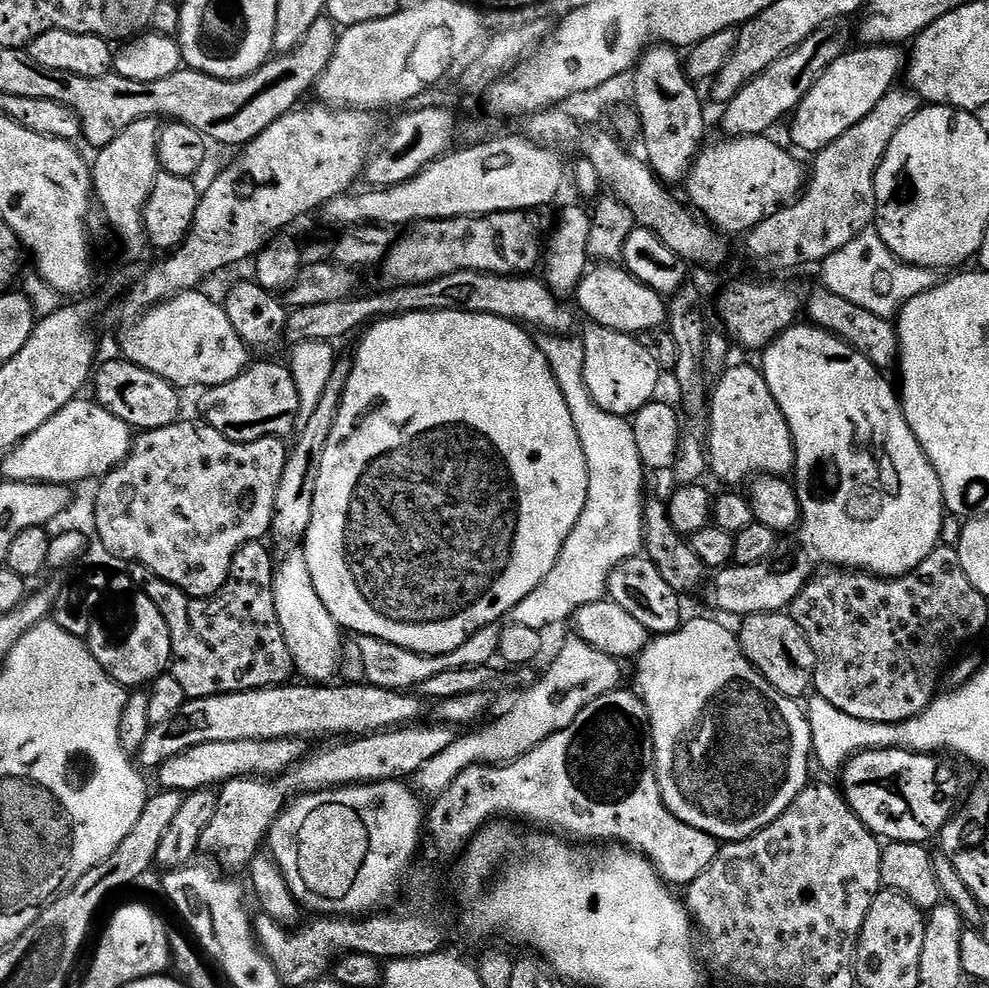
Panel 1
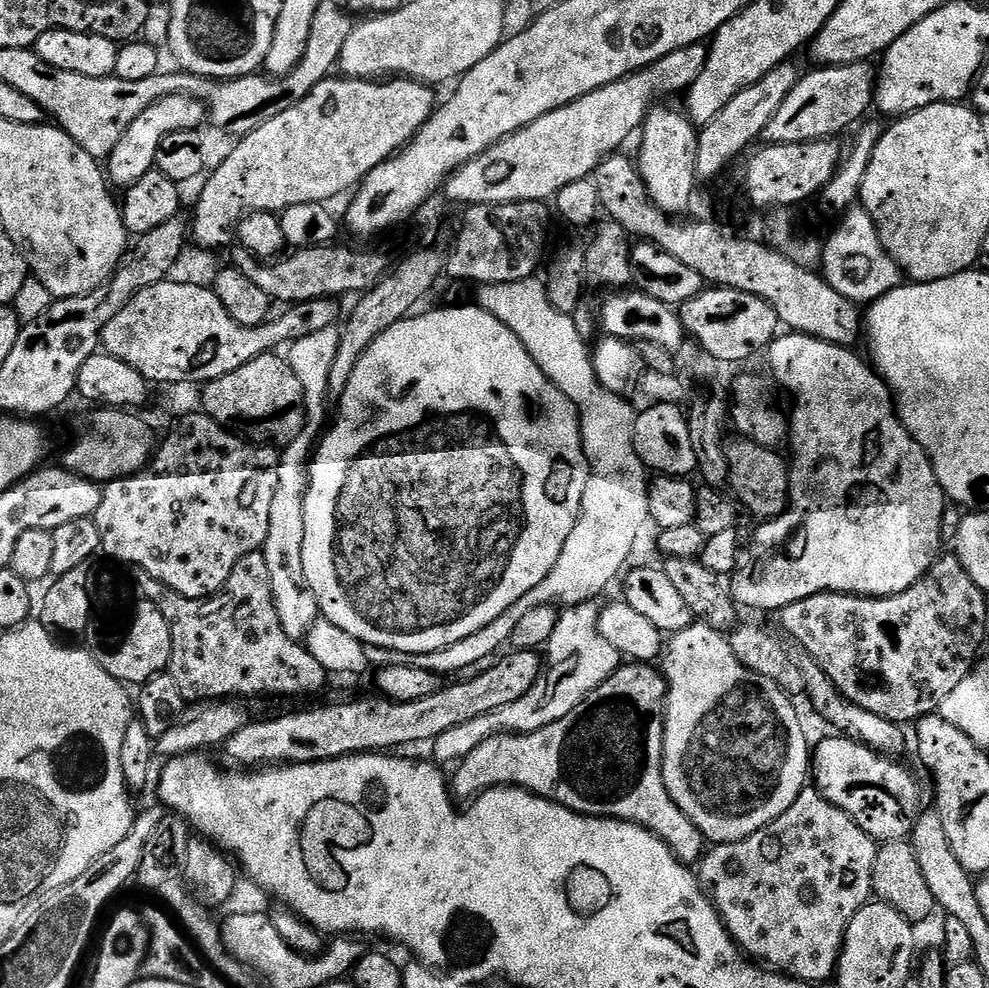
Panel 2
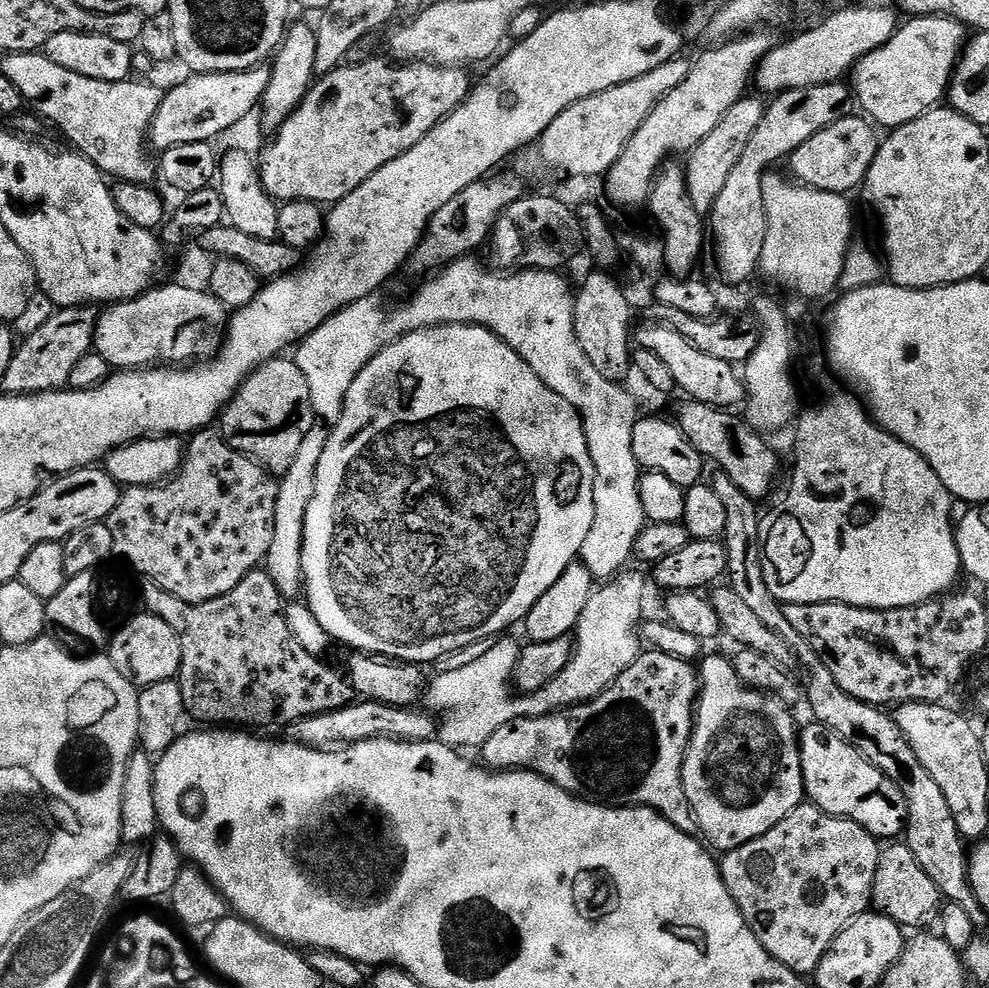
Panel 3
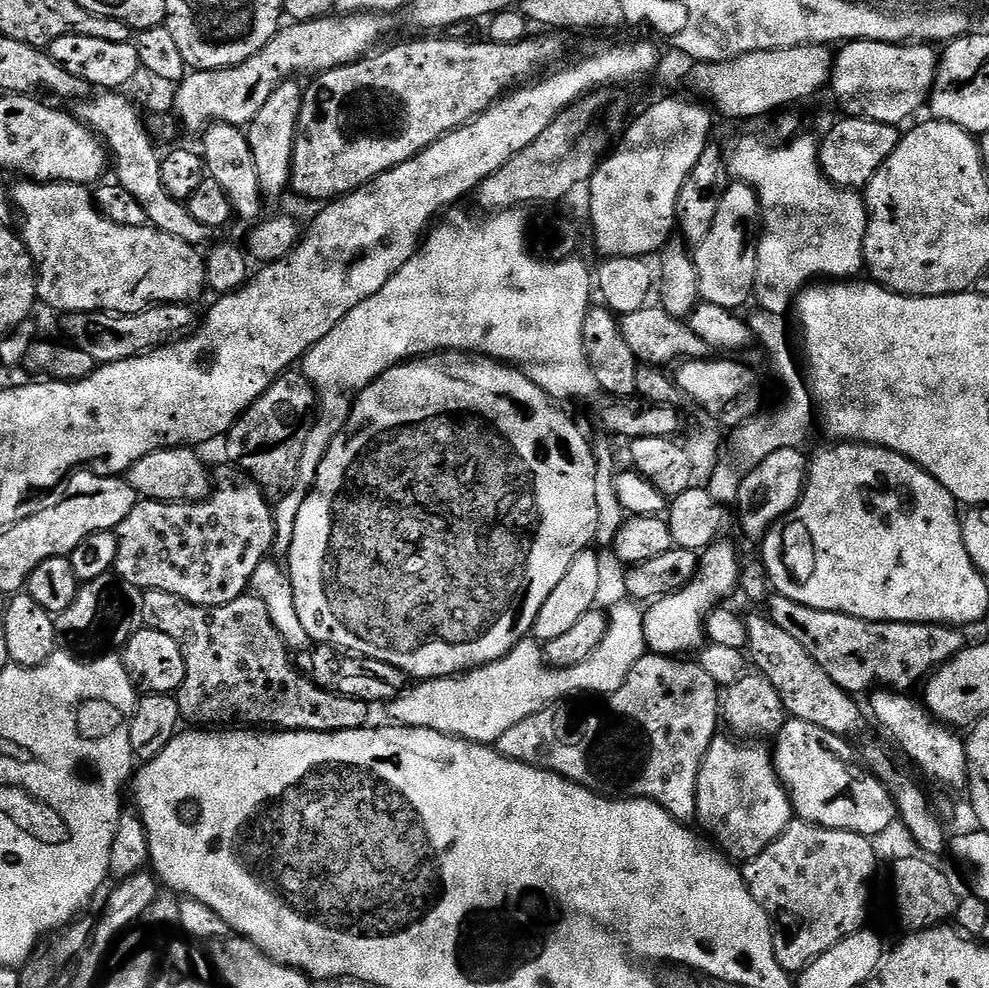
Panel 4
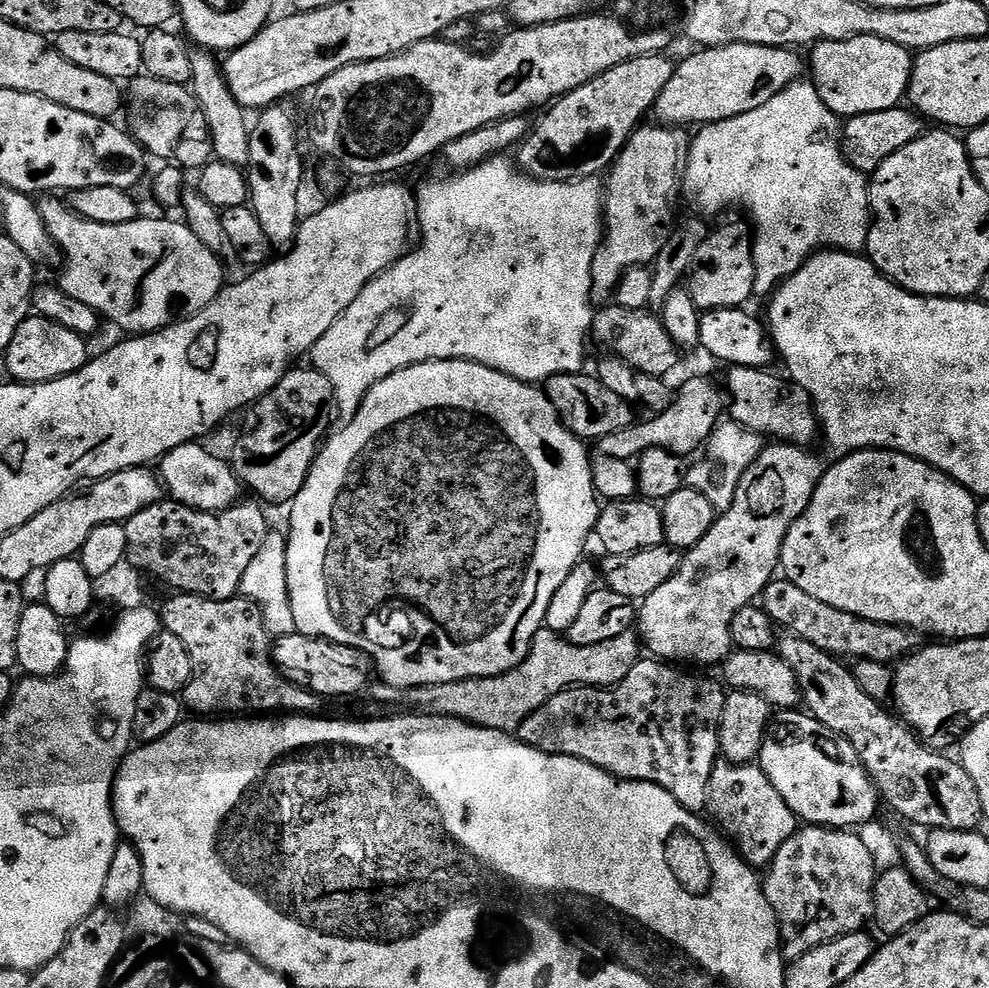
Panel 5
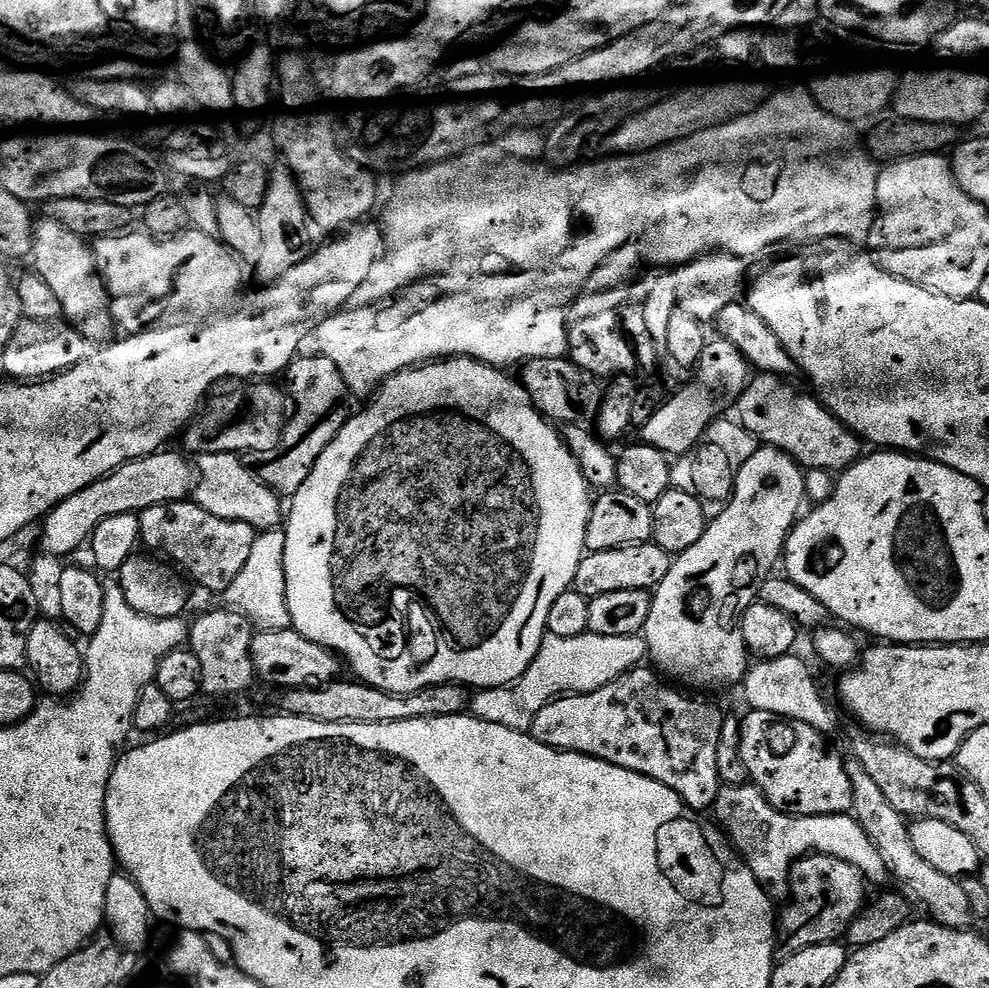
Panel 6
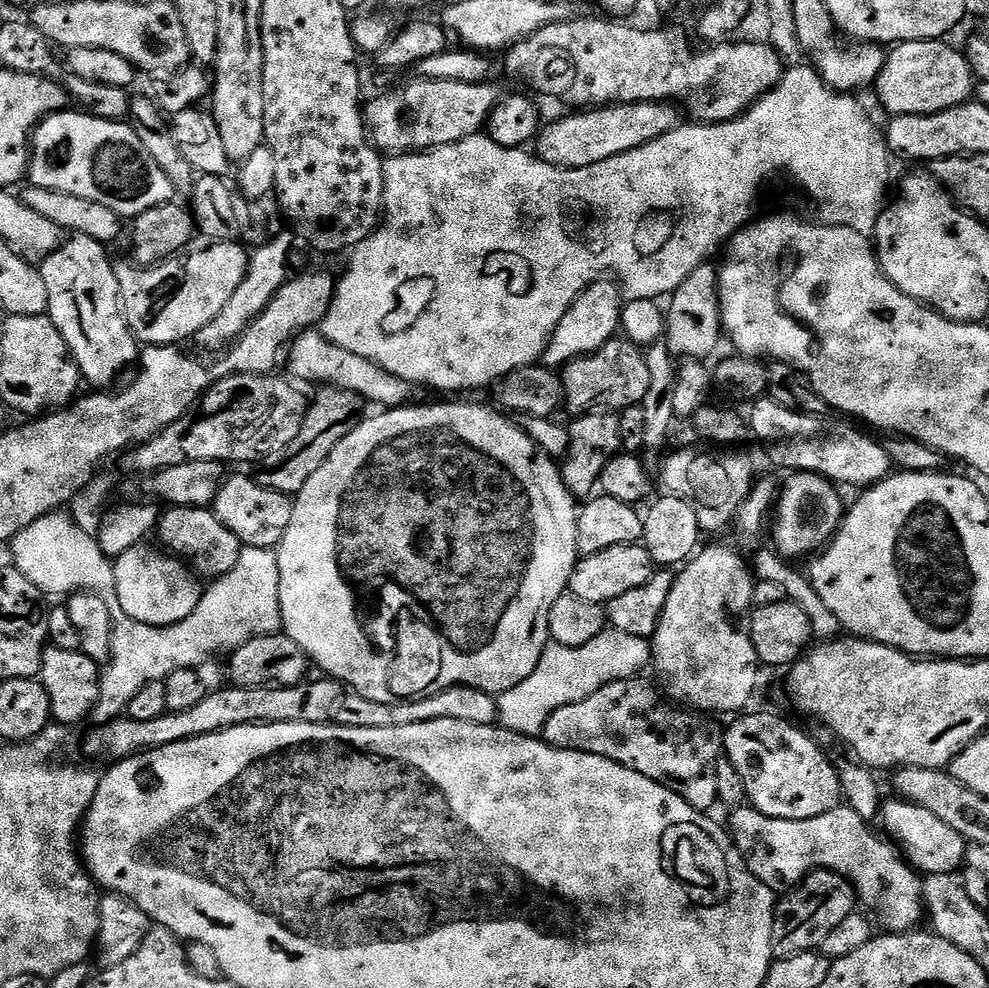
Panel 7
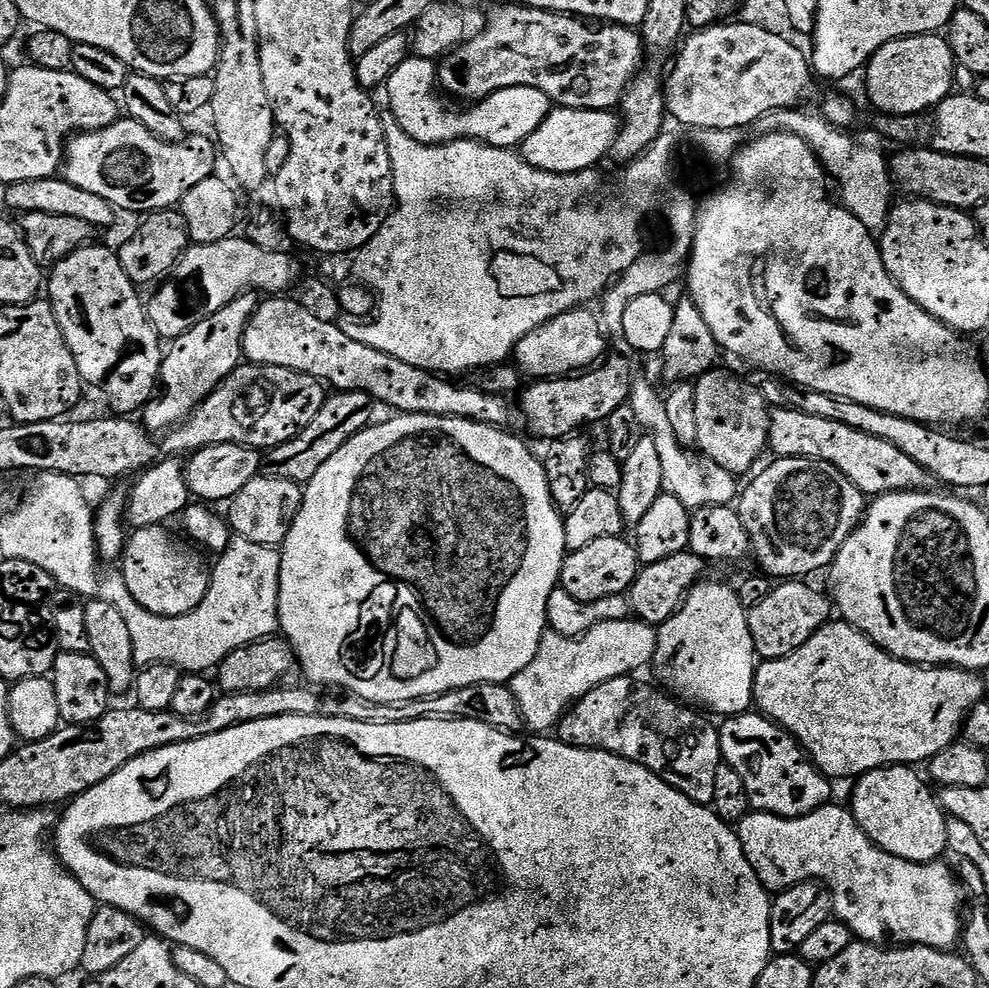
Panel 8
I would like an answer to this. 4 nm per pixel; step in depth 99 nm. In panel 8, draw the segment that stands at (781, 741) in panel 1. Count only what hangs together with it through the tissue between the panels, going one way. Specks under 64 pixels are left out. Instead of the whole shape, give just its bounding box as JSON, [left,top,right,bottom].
[738,802,962,952]

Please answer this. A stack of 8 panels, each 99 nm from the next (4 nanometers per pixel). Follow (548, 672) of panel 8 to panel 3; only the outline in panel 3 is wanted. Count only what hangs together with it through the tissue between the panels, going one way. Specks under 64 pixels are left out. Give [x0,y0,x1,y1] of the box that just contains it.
[422,580,645,750]

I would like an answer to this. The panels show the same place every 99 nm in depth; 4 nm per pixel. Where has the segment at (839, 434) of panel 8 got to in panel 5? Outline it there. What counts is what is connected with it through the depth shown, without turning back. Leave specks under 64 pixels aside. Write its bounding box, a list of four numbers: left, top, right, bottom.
[726,365,818,446]

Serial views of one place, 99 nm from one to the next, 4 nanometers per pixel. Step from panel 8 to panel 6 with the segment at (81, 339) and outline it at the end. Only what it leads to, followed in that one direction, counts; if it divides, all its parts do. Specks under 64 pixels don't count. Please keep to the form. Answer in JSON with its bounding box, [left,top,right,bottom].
[31,218,114,342]

